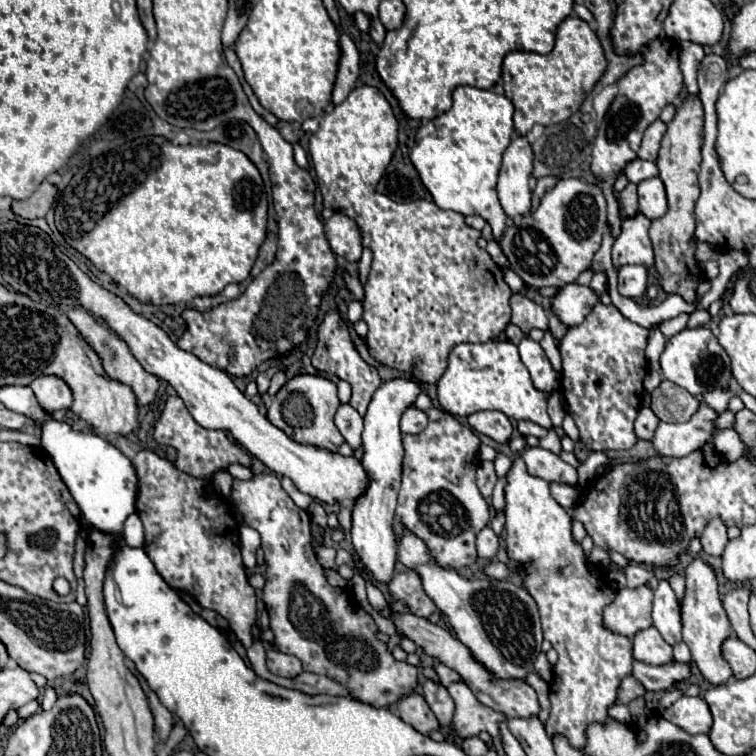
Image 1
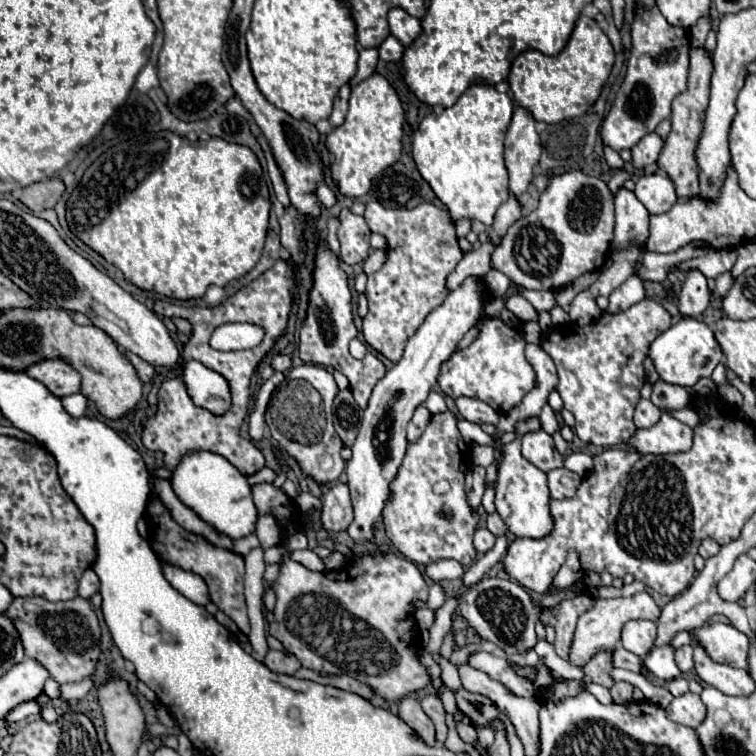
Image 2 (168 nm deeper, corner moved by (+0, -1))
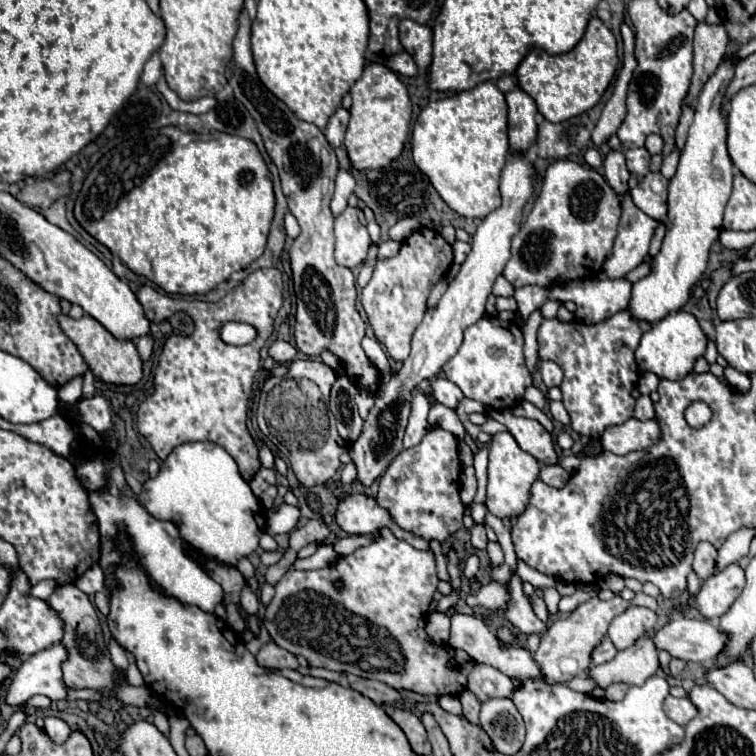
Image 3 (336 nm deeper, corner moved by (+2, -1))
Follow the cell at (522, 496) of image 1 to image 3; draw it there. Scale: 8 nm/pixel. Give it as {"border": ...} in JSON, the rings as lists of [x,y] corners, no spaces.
{"border":[[[505,431],[493,435],[491,449],[489,449],[489,485],[487,485],[487,501],[485,501],[487,509],[499,519],[503,517],[517,519],[529,505],[531,485],[539,479],[539,471],[541,471],[539,461],[529,453],[525,453],[517,445],[511,433]]]}

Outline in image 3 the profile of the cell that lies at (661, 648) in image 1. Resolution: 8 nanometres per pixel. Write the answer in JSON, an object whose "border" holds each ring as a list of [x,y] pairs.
{"border":[[[629,607],[609,625],[609,639],[617,649],[631,647],[641,635],[657,627],[657,615],[645,607]]]}

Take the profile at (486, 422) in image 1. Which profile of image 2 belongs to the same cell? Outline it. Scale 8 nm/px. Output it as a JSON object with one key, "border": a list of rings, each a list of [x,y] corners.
{"border":[[[459,397],[455,399],[455,405],[459,409],[459,415],[465,417],[467,421],[473,421],[473,423],[497,423],[499,421],[499,415],[495,409],[491,409],[487,403],[479,401],[479,399],[471,399],[471,397]]]}

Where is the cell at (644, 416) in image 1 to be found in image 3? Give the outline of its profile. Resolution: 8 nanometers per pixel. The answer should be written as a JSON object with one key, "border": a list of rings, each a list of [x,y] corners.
{"border":[[[641,395],[637,399],[637,405],[635,405],[635,419],[639,421],[647,421],[647,419],[655,419],[655,409],[653,409],[653,403],[649,399],[649,395]]]}

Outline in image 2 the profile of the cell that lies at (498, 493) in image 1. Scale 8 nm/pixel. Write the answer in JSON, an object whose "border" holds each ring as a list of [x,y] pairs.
{"border":[[[491,513],[491,515],[487,517],[487,529],[489,529],[495,537],[507,533],[507,525],[503,523],[503,519],[501,519],[497,513]]]}

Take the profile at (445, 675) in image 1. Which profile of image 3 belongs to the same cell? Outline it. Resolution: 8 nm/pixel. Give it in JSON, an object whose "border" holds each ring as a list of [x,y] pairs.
{"border":[[[475,663],[471,673],[467,675],[467,689],[479,701],[499,699],[499,697],[501,699],[511,699],[513,693],[515,693],[515,685],[507,675],[503,675],[495,667],[481,665],[481,663]]]}

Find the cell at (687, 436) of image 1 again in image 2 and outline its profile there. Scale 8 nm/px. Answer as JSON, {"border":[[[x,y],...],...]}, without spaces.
{"border":[[[663,413],[659,423],[655,423],[649,429],[637,429],[635,435],[627,441],[629,447],[635,451],[647,455],[665,455],[665,453],[679,453],[687,451],[691,447],[693,439],[693,429],[675,417]]]}

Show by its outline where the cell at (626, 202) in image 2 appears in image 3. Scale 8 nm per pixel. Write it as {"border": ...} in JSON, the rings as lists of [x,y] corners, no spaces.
{"border":[[[611,151],[607,157],[605,157],[605,179],[607,183],[613,187],[613,191],[623,197],[625,193],[629,193],[629,169],[625,167],[625,157],[621,151]]]}

